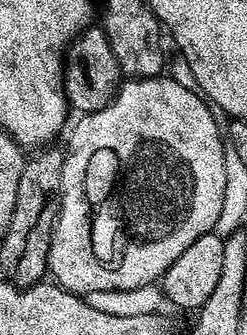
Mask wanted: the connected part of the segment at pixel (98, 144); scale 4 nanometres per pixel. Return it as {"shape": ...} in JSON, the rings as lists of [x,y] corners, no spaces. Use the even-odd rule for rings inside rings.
{"shape":[[[165,75],[153,76],[147,80],[127,79],[119,87],[118,94],[104,110],[83,115],[74,129],[71,127],[70,145],[65,145],[62,161],[62,202],[58,210],[58,220],[50,243],[49,275],[70,292],[87,294],[92,291],[128,291],[161,281],[162,275],[204,234],[214,231],[220,210],[223,209],[225,190],[225,150],[224,132],[214,121],[211,105],[199,93],[185,89],[178,82]]]}

